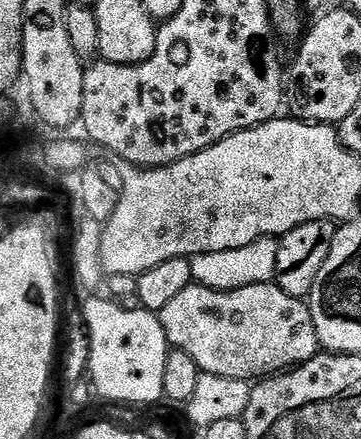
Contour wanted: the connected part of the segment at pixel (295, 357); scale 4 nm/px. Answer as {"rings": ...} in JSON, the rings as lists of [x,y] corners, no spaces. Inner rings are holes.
{"rings":[[[193,283],[177,294],[157,316],[161,327],[165,327],[170,348],[185,351],[185,355],[192,357],[193,363],[197,363],[203,373],[221,375],[225,379],[255,383],[262,378],[305,364],[321,349],[317,331],[313,327],[310,304],[304,298],[285,295],[285,291],[281,291],[281,287],[274,283],[250,285],[229,291]]]}

